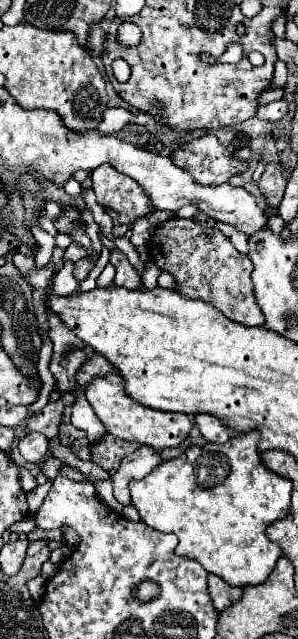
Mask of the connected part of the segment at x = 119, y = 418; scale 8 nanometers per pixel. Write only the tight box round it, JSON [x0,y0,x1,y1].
[85,373,193,451]

